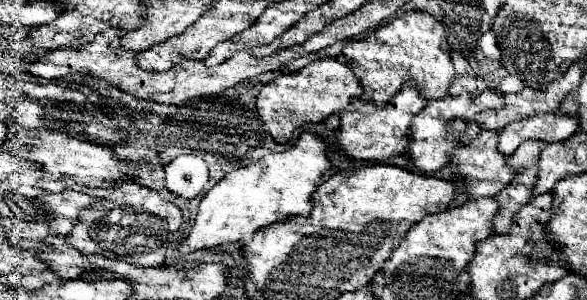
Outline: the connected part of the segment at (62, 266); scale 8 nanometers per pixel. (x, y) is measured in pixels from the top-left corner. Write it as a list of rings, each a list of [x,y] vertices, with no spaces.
[[[62,246],[60,252],[58,250],[38,252],[38,258],[48,262],[50,270],[54,270],[62,278],[78,278],[78,276],[82,276],[86,272],[96,270],[86,262],[86,254],[76,250],[74,246]]]

